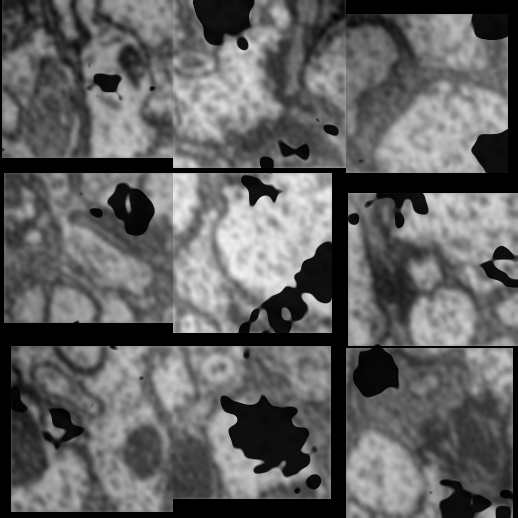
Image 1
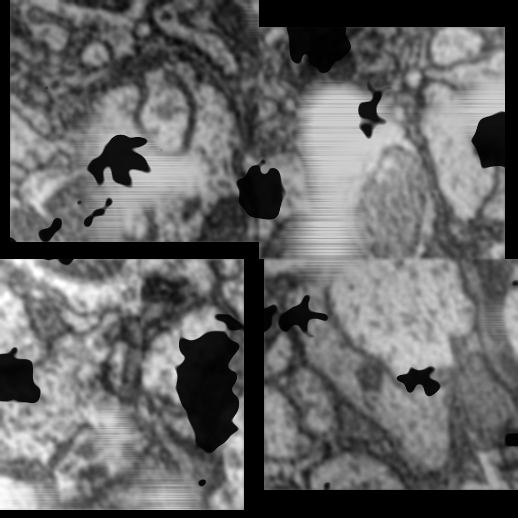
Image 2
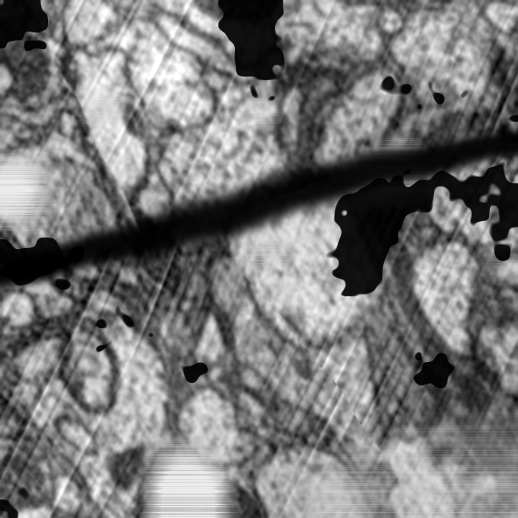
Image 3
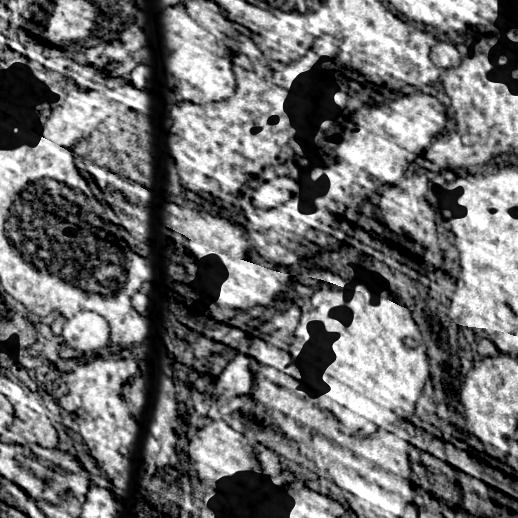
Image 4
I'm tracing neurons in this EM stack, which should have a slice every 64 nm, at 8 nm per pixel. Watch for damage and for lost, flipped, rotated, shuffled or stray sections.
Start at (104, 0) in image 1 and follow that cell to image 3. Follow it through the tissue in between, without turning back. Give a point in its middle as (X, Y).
(190, 101)

